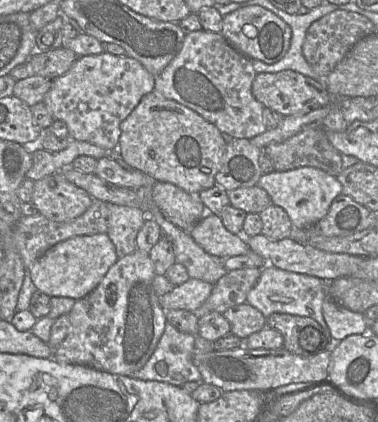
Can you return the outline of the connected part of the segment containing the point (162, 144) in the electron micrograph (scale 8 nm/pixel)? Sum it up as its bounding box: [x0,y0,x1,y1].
[118,91,226,195]

